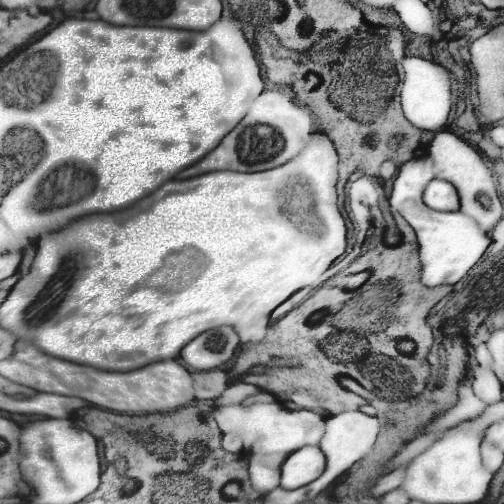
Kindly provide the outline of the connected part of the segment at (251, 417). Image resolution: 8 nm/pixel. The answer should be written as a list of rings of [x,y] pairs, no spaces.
[[[278,401],[272,403],[230,403],[214,409],[214,419],[222,433],[236,433],[248,455],[248,473],[254,491],[270,493],[280,483],[280,467],[290,453],[304,445],[318,445],[326,419],[314,411],[288,411]]]

